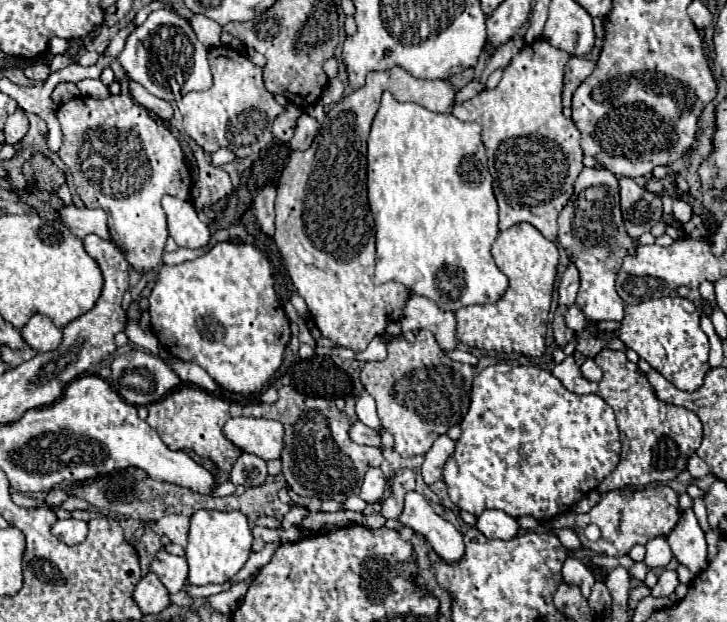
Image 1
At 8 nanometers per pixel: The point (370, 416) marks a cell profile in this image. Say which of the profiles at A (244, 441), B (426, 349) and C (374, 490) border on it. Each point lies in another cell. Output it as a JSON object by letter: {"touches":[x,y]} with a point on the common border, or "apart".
{"A":"apart","B":{"touches":[376,408]},"C":"apart"}

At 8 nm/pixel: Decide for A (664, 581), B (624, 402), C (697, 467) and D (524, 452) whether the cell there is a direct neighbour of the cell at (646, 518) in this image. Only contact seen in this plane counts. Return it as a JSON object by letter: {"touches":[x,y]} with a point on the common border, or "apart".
{"A":"apart","B":{"touches":[625,486]},"C":"apart","D":{"touches":[558,514]}}

